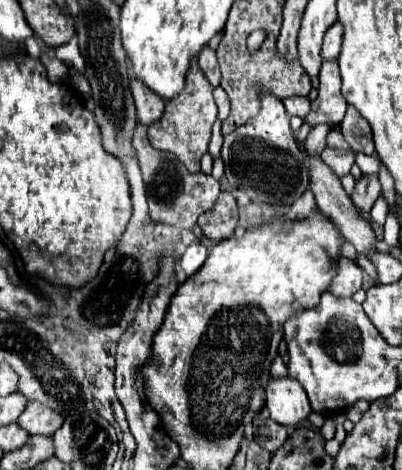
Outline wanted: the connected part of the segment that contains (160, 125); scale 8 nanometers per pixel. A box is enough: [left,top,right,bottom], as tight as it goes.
[148,62,218,172]

